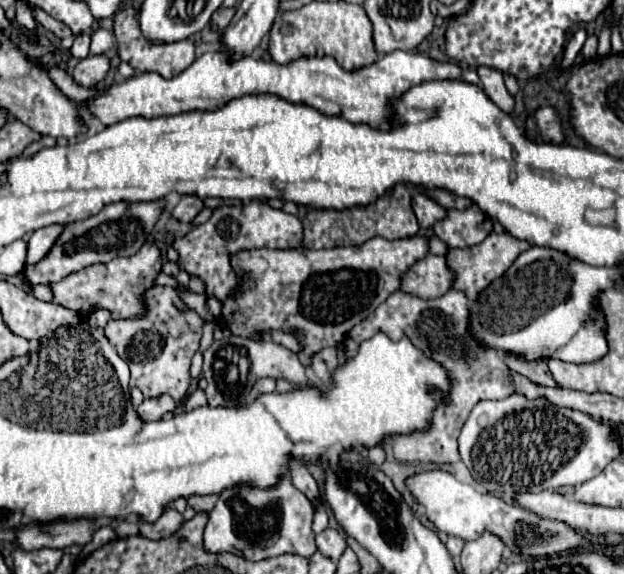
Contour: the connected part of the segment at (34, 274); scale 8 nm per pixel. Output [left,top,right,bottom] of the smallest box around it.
[22,201,164,285]

